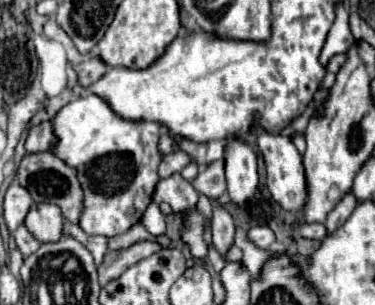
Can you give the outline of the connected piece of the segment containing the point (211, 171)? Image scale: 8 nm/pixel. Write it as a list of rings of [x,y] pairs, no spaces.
[[[218,160],[218,162],[212,162],[208,164],[194,180],[192,180],[192,186],[196,192],[212,198],[212,200],[218,200],[224,192],[226,192],[226,180],[224,180],[224,162]]]

